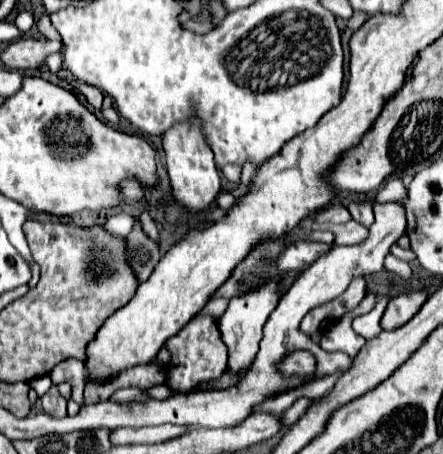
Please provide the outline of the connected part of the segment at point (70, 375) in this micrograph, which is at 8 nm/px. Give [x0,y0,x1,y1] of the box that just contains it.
[50,357,86,405]

